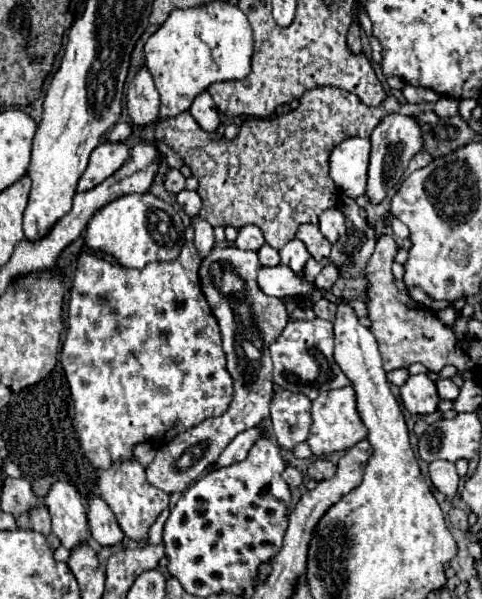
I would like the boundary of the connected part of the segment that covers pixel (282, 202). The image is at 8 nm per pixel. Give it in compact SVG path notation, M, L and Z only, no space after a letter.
M316 87L310 89L302 95L300 107L280 115L280 117L270 117L270 119L246 119L238 137L228 141L218 137L216 133L206 133L200 129L200 125L194 121L194 117L184 111L176 117L162 119L156 123L156 139L172 147L184 163L192 169L192 175L198 179L198 195L202 197L202 209L200 217L206 219L212 227L226 227L232 225L236 229L252 223L262 229L264 239L268 245L274 249L282 249L288 241L296 237L298 225L302 223L318 223L318 217L324 209L338 207L340 205L340 195L338 189L328 173L328 157L330 151L344 139L348 137L370 137L376 125L392 113L404 113L404 115L416 115L420 111L434 111L438 117L454 117L458 115L458 101L450 97L440 97L436 103L420 103L420 105L400 105L394 96L388 96L380 105L368 107L360 103L360 99L344 89L338 87Z

